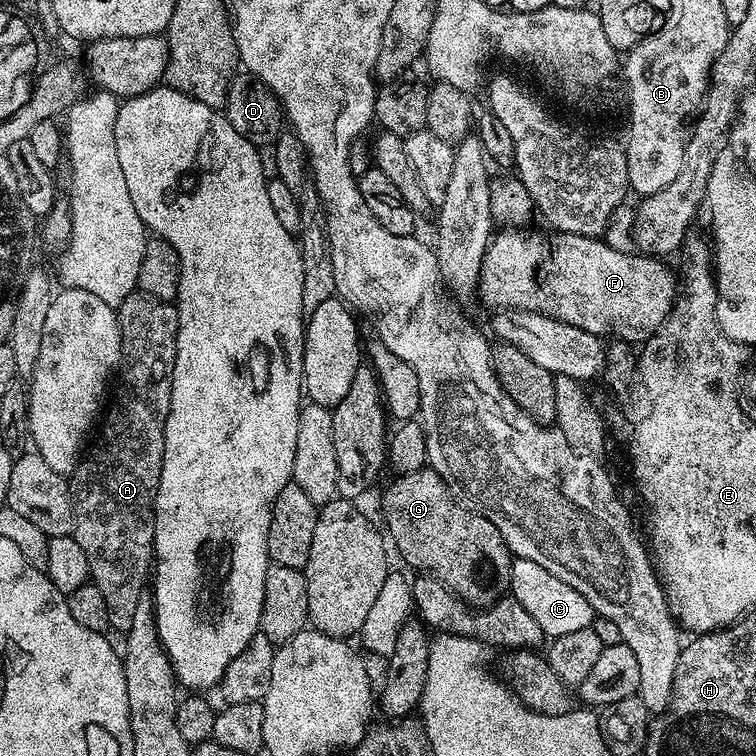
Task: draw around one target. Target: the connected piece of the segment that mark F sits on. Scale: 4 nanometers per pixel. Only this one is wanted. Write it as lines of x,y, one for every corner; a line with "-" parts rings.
524,228
497,231
488,241
488,249
480,262
478,297
491,310
517,308
537,312
558,322
570,322
578,330
586,330
601,338
625,340
633,346
643,345
666,322
676,301
678,276
667,268
663,259
635,251
614,250
599,236
583,236
569,232
528,232

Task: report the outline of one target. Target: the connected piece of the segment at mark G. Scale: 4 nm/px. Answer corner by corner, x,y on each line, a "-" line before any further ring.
430,466
413,472
393,475
393,480
384,488
380,504
384,507
384,520
388,523
387,535
396,539
400,556
412,568
431,574
455,596
474,608
486,608
509,591
512,583
513,555
509,552
500,531
480,512
474,512
450,491
444,479

